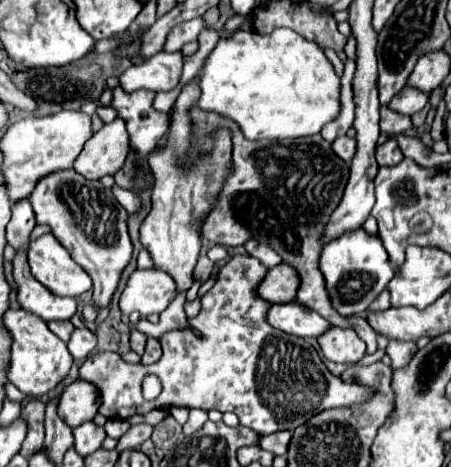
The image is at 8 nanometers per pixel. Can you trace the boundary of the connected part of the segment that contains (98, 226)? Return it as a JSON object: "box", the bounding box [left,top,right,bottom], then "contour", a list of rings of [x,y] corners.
{"box":[30,169,132,307],"contour":[[[64,169],[42,177],[32,191],[30,203],[36,213],[36,223],[50,225],[54,237],[68,249],[72,259],[80,263],[94,283],[94,305],[106,307],[116,291],[120,273],[132,257],[132,243],[128,235],[128,213],[114,199],[112,191],[100,181],[90,181],[74,169]]]}

